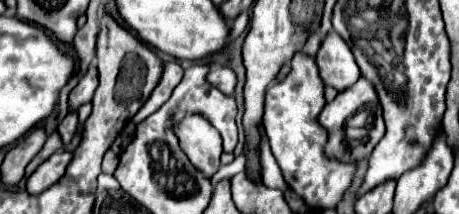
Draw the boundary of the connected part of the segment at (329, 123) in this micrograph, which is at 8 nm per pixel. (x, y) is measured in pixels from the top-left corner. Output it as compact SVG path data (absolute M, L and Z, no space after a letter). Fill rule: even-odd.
M361 78L357 84L353 84L353 88L347 88L345 92L339 92L337 98L329 104L325 104L325 108L319 114L319 124L327 130L327 146L325 146L325 154L331 160L339 160L345 164L357 164L361 158L367 158L371 154L371 150L375 148L375 144L381 140L381 136L385 134L385 124L383 124L383 116L381 116L381 106L377 100L377 94L373 92L373 86ZM359 112L369 112L369 116L373 118L371 122L371 132L367 136L365 142L359 142L357 146L349 146L347 140L347 124L351 122L351 118L355 118L355 114Z

